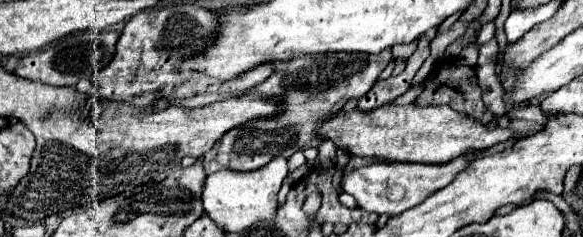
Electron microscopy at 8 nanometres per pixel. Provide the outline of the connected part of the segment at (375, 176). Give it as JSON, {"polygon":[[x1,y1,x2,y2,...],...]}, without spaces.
{"polygon":[[471,153,467,157,457,157,457,161,449,161,449,165,423,165,423,163,391,163,381,161,375,165,353,169,349,175,343,177,343,193,349,193,357,199,359,207,373,213,387,213,395,217,397,213,415,207,425,197,435,193,437,189,449,185,457,173,461,173,469,165]]}

